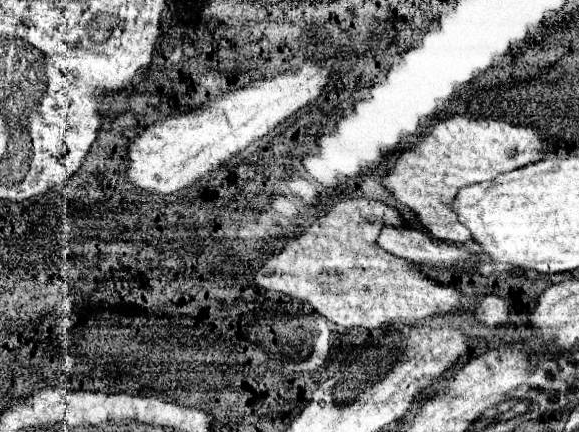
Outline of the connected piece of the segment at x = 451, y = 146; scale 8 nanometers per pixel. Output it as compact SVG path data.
M451 115L441 119L415 147L399 153L399 159L389 173L381 177L381 185L409 207L419 219L419 227L443 241L469 241L469 231L457 221L451 211L451 201L465 185L489 181L505 171L519 169L541 159L541 151L553 149L551 139L531 127L515 127L501 119L475 119L467 115Z

